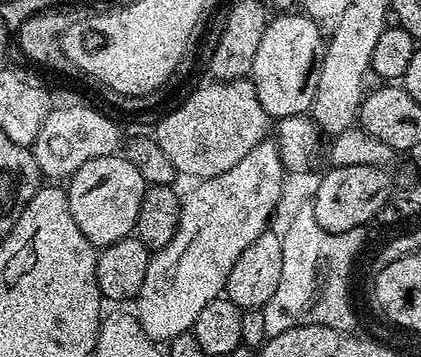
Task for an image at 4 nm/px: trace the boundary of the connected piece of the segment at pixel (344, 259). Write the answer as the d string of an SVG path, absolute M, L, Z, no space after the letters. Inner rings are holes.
M305 201L299 206L291 221L288 223L285 233L282 232L283 243L283 268L279 277L278 290L263 307L263 323L266 324L267 338L281 335L283 331L299 326L325 326L337 330L339 327L349 327L356 319L357 312L375 312L378 326L385 327L393 323L393 312L385 309L385 300L379 297L378 291L372 285L359 289L351 287L351 275L355 261L365 245L366 228L352 228L351 231L341 233L324 231L315 219L315 211L312 202Z

